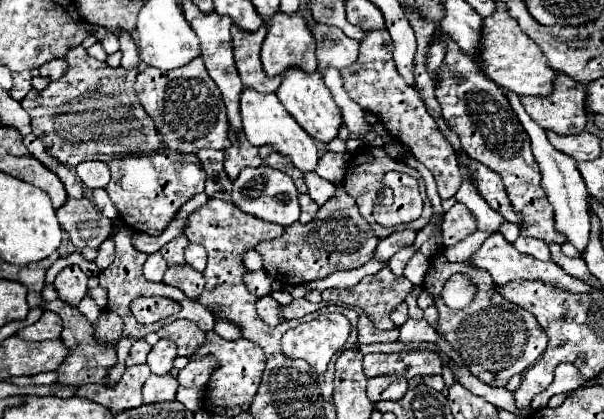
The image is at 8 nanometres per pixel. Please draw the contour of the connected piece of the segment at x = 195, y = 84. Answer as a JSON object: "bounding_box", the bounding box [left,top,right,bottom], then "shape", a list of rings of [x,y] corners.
{"bounding_box":[134,57,230,153],"shape":[[[194,57],[194,61],[186,63],[182,69],[172,71],[146,67],[144,71],[138,73],[134,91],[144,111],[152,117],[166,147],[178,153],[196,153],[198,149],[204,147],[210,149],[230,147],[224,101],[220,97],[220,89],[208,75],[204,61],[200,57]]]}

